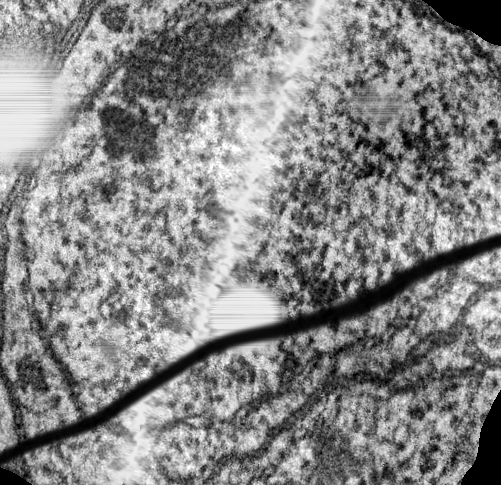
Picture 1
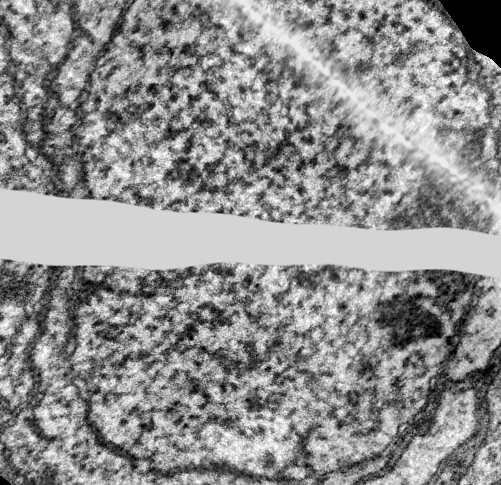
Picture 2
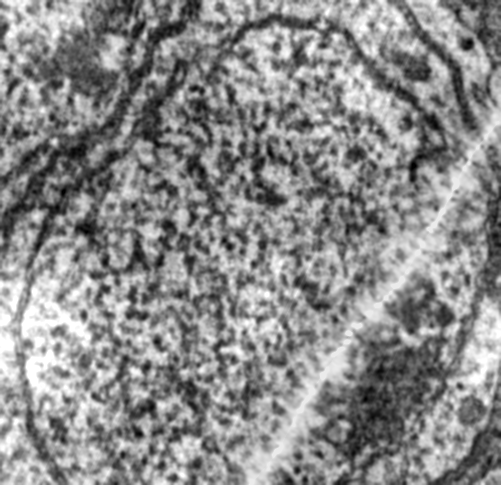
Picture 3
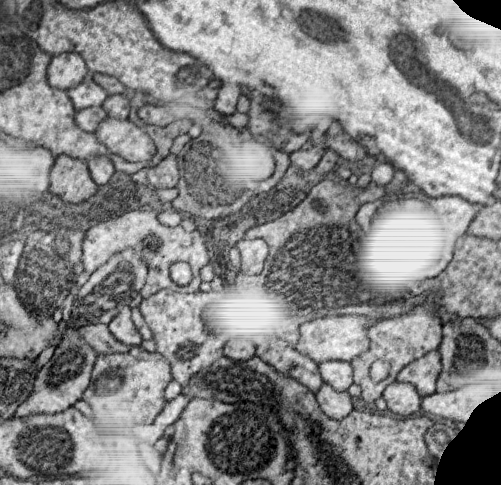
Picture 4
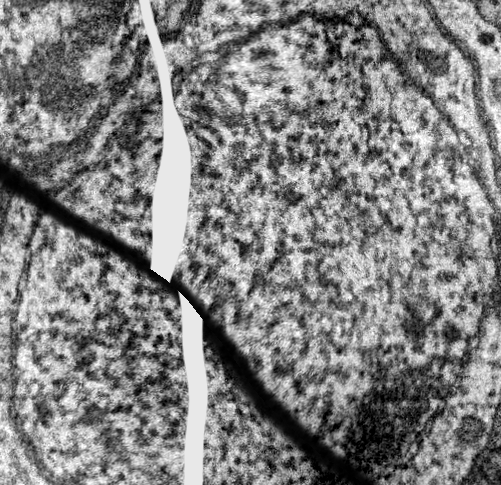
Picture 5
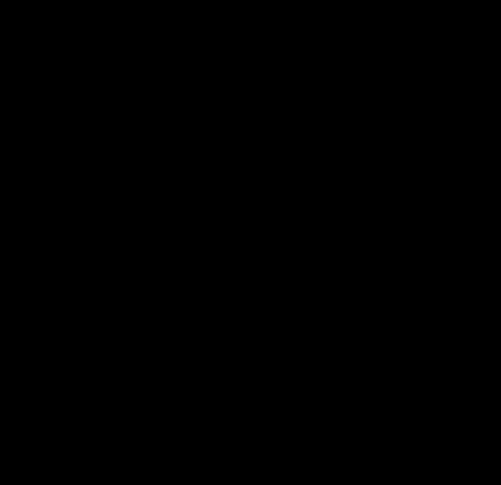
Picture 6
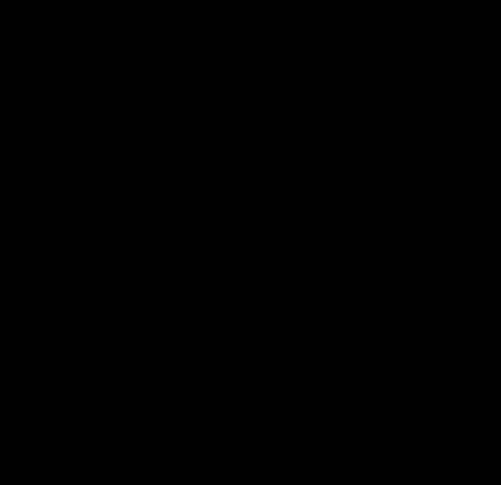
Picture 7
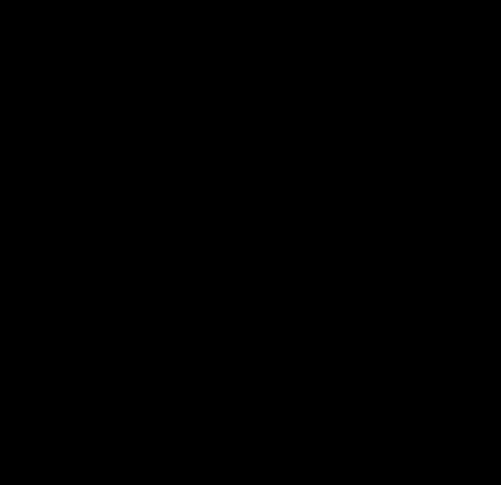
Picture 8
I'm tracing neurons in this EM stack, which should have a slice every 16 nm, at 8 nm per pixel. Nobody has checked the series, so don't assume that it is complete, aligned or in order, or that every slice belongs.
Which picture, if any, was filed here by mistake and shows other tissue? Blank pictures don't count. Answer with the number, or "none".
4

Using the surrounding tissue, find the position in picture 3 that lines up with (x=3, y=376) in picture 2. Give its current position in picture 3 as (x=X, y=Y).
(x=152, y=5)

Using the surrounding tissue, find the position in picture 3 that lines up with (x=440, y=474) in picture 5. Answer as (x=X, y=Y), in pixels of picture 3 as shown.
(x=443, y=454)

